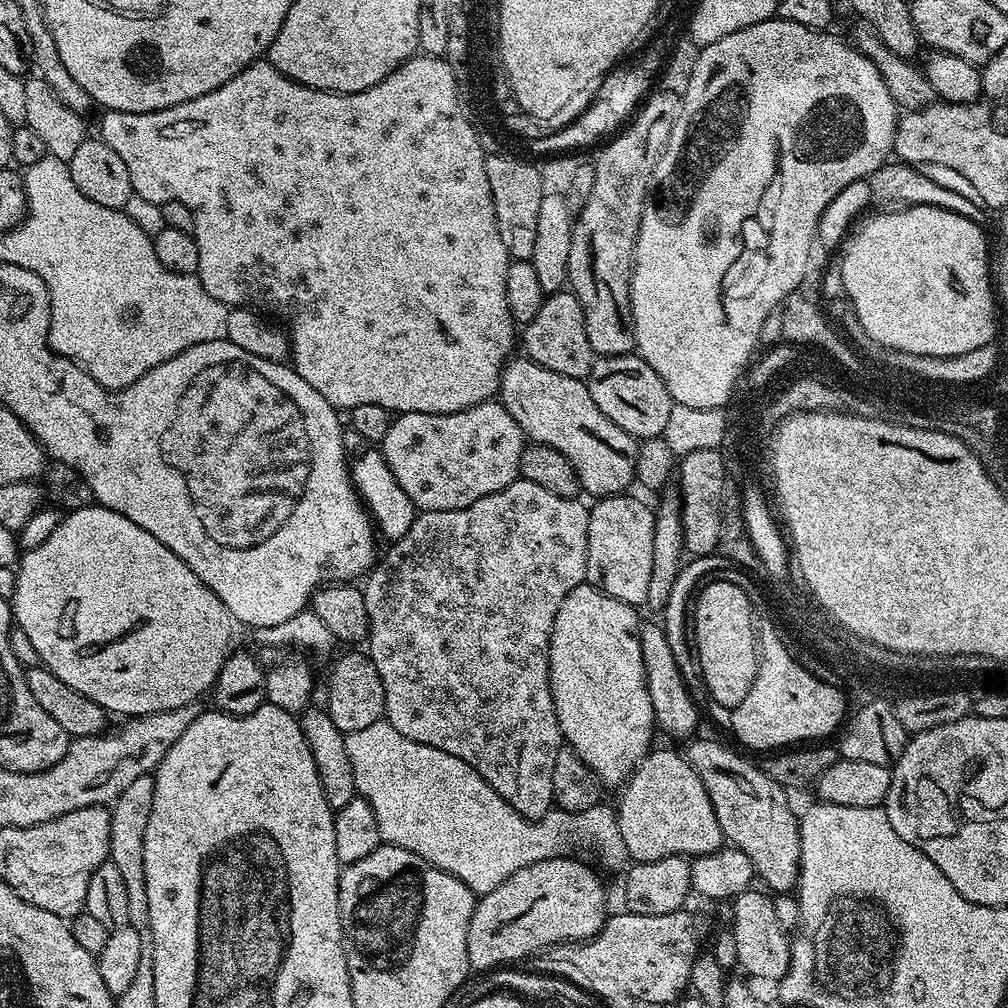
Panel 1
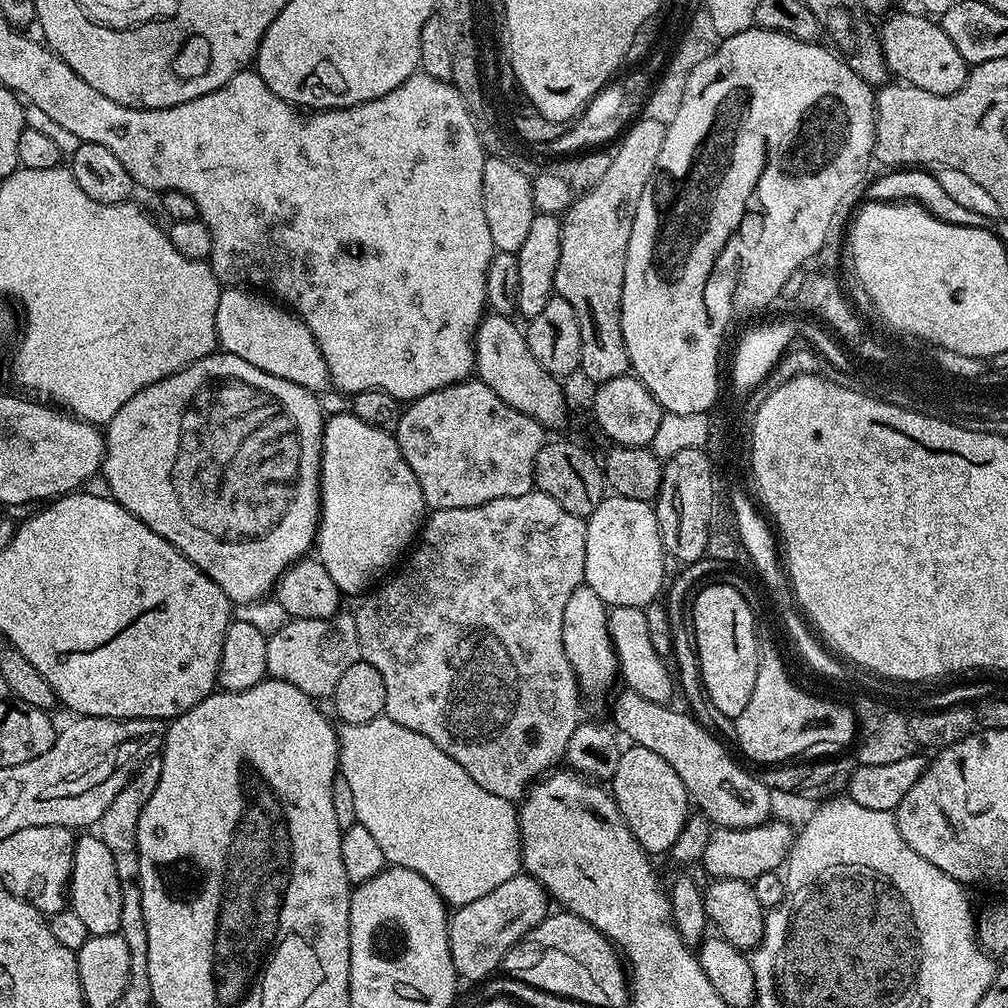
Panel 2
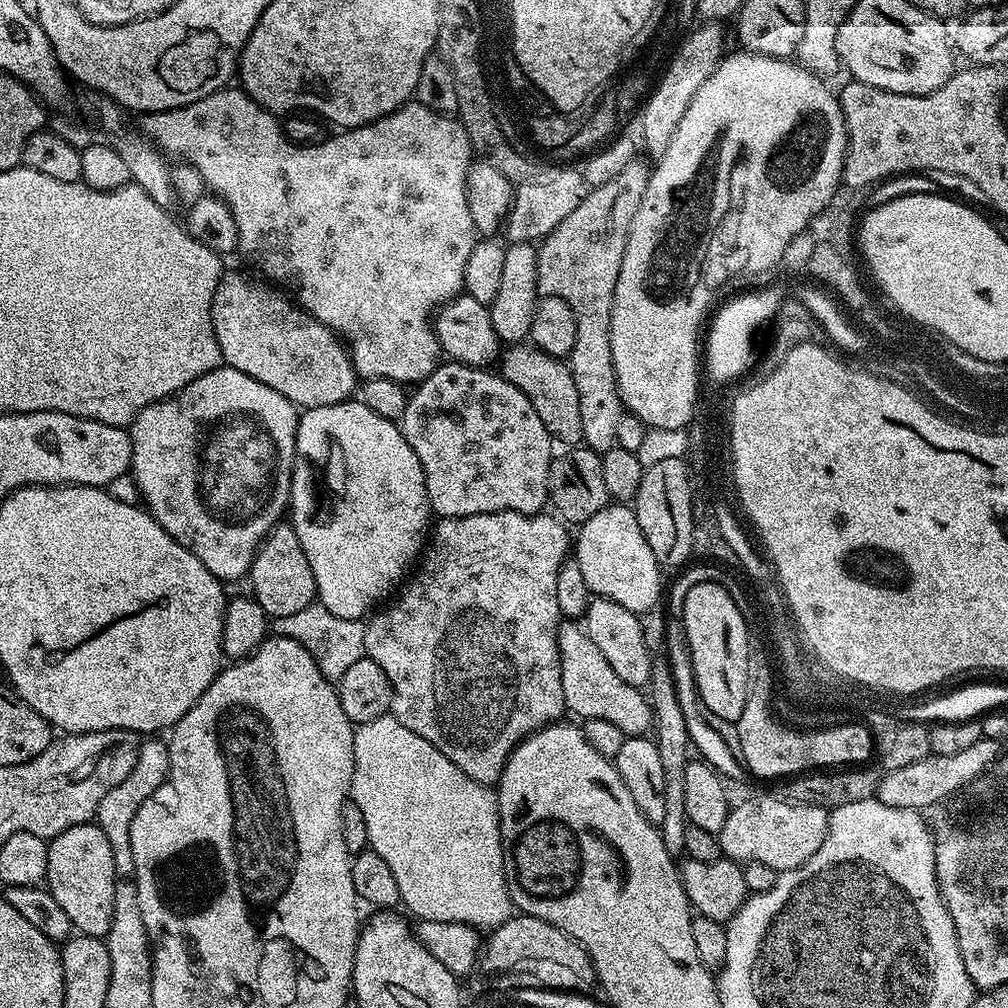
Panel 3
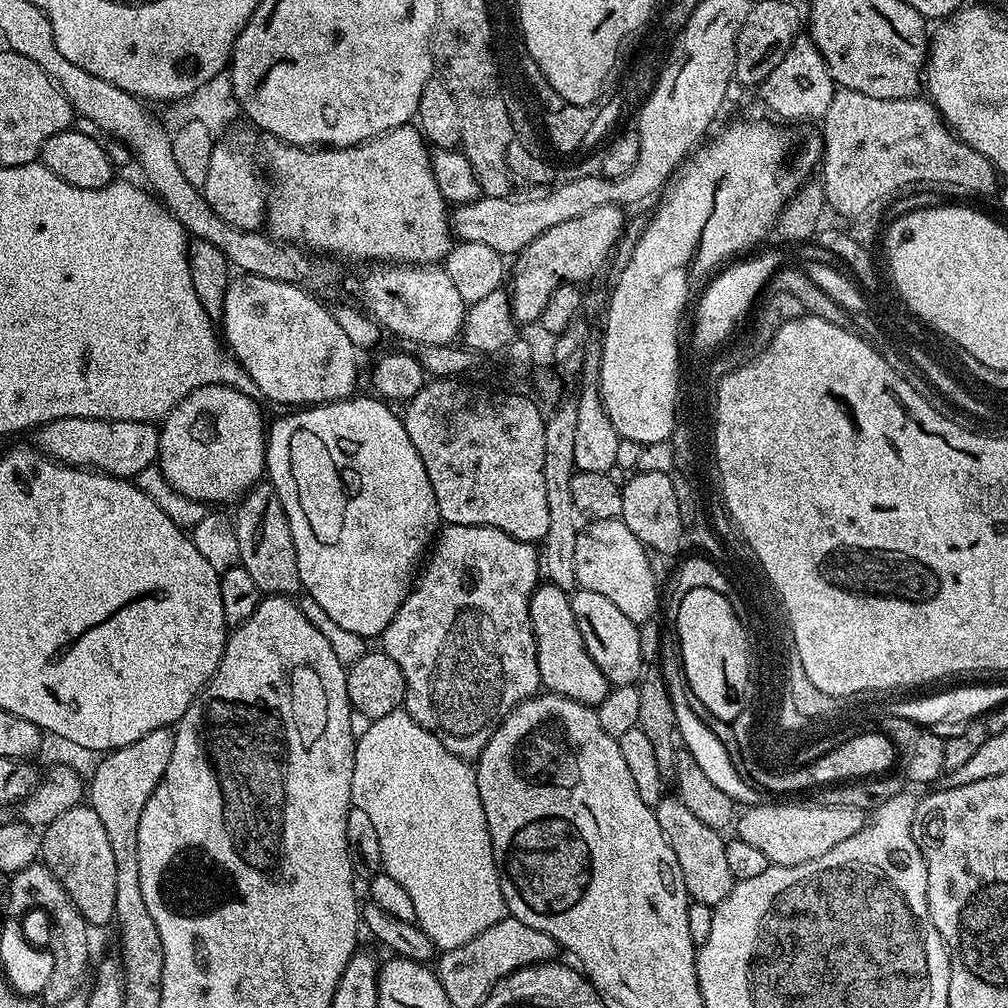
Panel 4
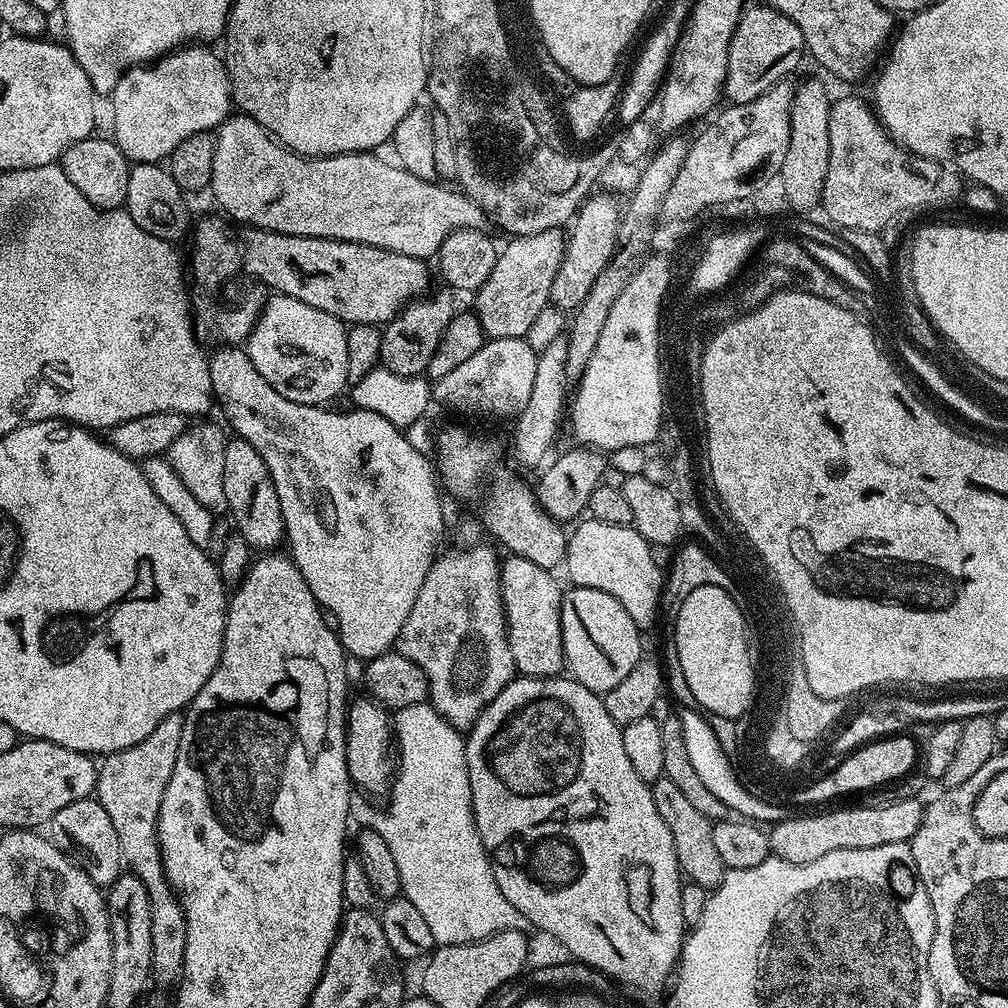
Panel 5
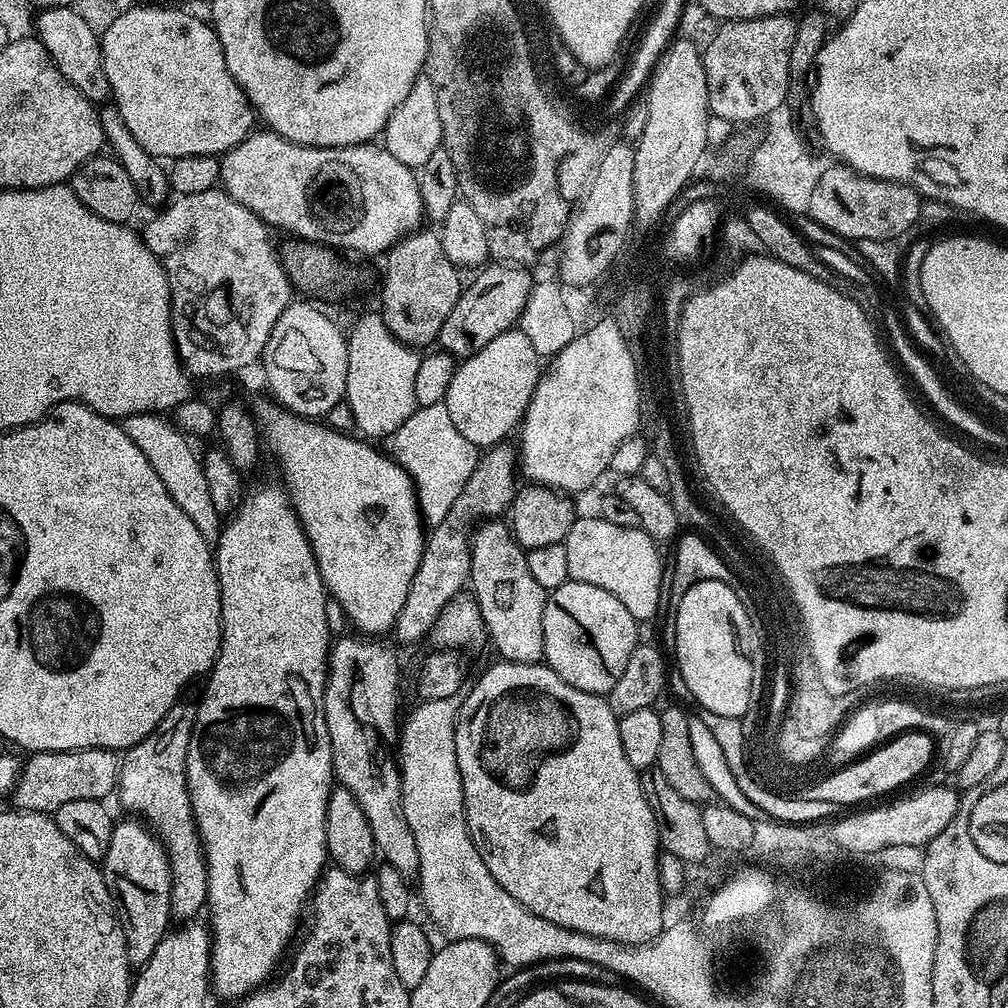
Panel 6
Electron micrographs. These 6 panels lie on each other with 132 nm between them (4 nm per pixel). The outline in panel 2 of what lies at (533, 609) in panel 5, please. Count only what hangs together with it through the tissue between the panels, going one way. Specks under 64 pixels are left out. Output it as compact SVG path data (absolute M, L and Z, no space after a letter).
M627 690L621 693L612 704L611 723L617 733L635 747L654 750L654 754L666 758L674 774L682 778L682 786L686 786L689 801L695 807L696 804L700 807L697 809L707 820L711 820L718 828L753 828L768 823L773 815L772 789L760 780L755 771L747 772L742 765L732 761L721 737L709 731L699 719L696 721L673 706L646 702L642 694Z

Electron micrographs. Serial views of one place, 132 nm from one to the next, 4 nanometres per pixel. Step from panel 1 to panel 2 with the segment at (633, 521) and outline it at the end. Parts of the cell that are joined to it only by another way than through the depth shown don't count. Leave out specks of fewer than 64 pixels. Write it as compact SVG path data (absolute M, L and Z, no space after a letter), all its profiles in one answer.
M605 495L604 501L586 518L586 566L584 584L605 606L647 608L665 587L664 543L658 530L655 507L646 501Z

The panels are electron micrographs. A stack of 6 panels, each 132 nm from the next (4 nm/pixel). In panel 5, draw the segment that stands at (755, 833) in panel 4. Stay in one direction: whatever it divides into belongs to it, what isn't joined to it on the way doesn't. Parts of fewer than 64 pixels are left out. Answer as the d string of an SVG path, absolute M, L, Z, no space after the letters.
M919 799L892 800L888 804L876 804L873 808L840 808L837 812L820 810L817 816L789 815L787 820L780 820L770 828L770 848L775 855L795 864L814 862L814 858L822 858L822 854L830 854L830 850L862 850L874 846L886 846L890 842L911 841L913 834L924 817L925 805Z

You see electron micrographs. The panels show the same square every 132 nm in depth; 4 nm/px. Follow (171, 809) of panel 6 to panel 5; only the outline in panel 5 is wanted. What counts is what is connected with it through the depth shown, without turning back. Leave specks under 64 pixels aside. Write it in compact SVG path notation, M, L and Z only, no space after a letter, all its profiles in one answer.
M175 712L162 718L162 722L158 722L158 726L154 726L153 732L142 738L142 742L126 750L107 753L98 764L94 793L102 810L106 810L110 817L114 831L118 833L121 861L126 865L127 871L137 876L142 886L146 886L146 894L150 898L152 980L172 985L179 981L184 970L186 918L164 873L156 823L162 796L166 794L166 782L170 782L170 774L174 774L174 762L178 762L183 725L184 716Z

